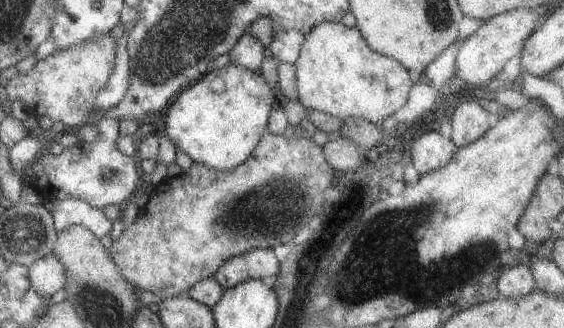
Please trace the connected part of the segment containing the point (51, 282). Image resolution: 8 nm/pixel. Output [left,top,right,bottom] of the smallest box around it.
[27,254,64,298]

